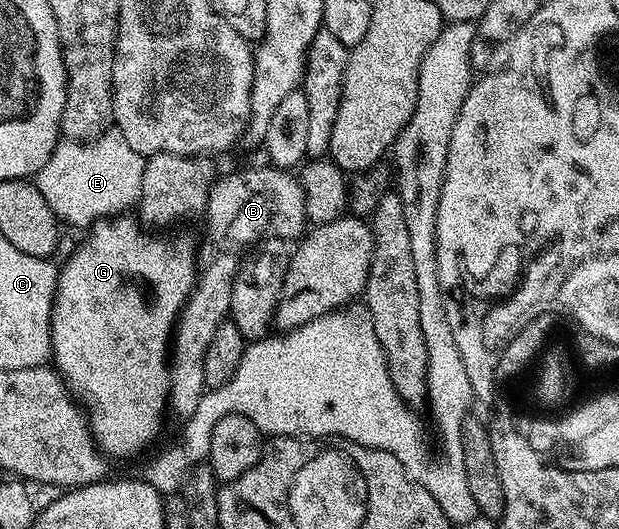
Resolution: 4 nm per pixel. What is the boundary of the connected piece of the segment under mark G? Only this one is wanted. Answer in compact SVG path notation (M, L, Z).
M124 212L118 216L103 218L95 222L86 231L83 243L67 258L67 263L59 266L59 287L55 289L55 299L51 309L51 357L54 369L59 371L60 378L77 395L78 401L85 407L87 421L95 444L104 454L115 458L127 458L130 454L139 454L163 430L163 413L168 413L171 397L171 367L169 365L169 347L173 342L175 323L189 296L195 290L197 266L195 270L195 246L187 238L158 238L158 233L142 234L139 231L141 222L138 217Z

